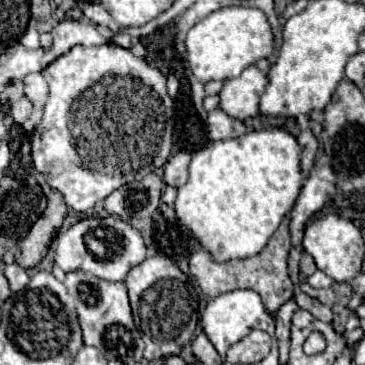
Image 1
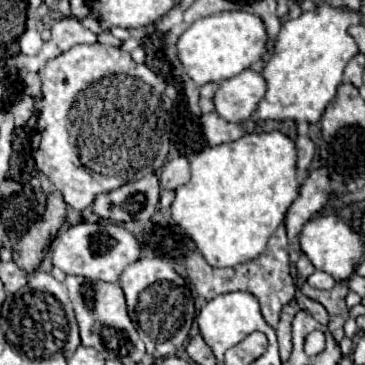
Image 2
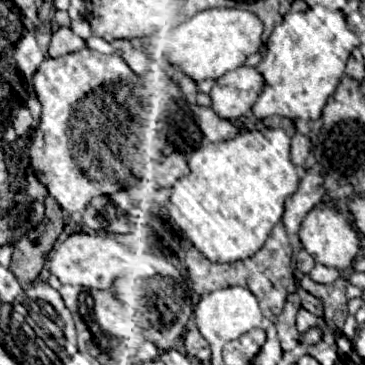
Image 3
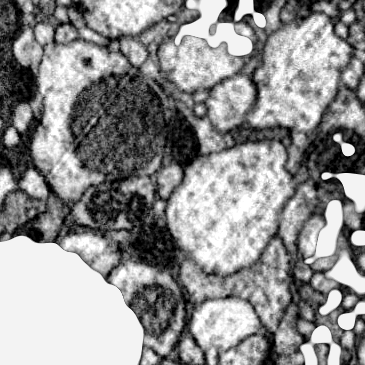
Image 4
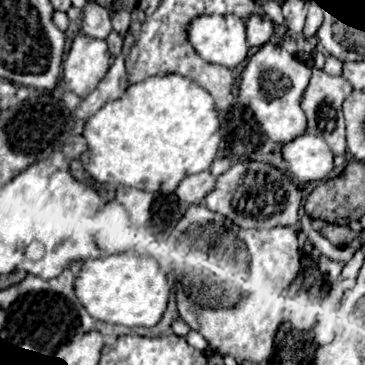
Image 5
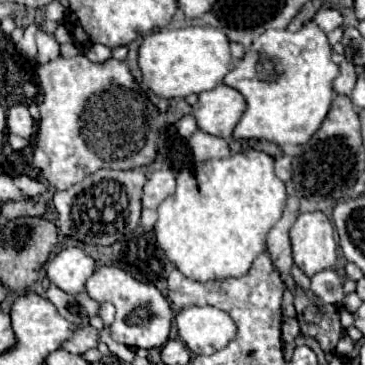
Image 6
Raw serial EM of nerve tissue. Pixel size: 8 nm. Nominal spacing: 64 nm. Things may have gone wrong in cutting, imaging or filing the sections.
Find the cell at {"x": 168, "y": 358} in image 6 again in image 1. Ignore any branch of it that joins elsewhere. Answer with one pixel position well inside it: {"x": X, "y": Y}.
{"x": 202, "y": 349}

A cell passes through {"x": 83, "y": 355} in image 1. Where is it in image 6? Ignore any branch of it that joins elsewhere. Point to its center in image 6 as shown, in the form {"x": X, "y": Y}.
{"x": 60, "y": 363}

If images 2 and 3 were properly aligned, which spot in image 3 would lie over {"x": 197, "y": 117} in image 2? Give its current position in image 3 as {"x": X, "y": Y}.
{"x": 198, "y": 110}

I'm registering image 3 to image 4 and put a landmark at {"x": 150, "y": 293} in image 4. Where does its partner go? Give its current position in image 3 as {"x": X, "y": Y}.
{"x": 150, "y": 286}

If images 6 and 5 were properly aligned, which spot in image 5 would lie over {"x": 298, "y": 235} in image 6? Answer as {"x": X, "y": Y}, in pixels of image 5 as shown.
{"x": 98, "y": 80}

